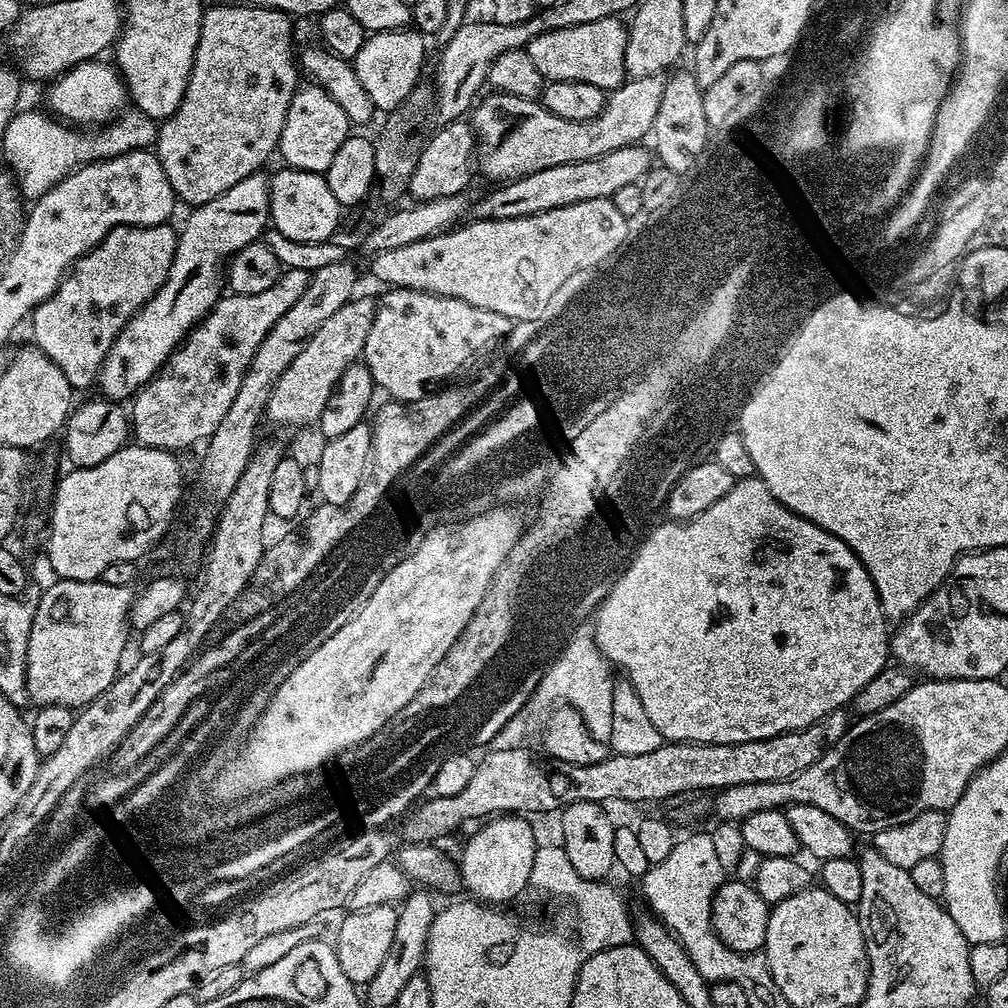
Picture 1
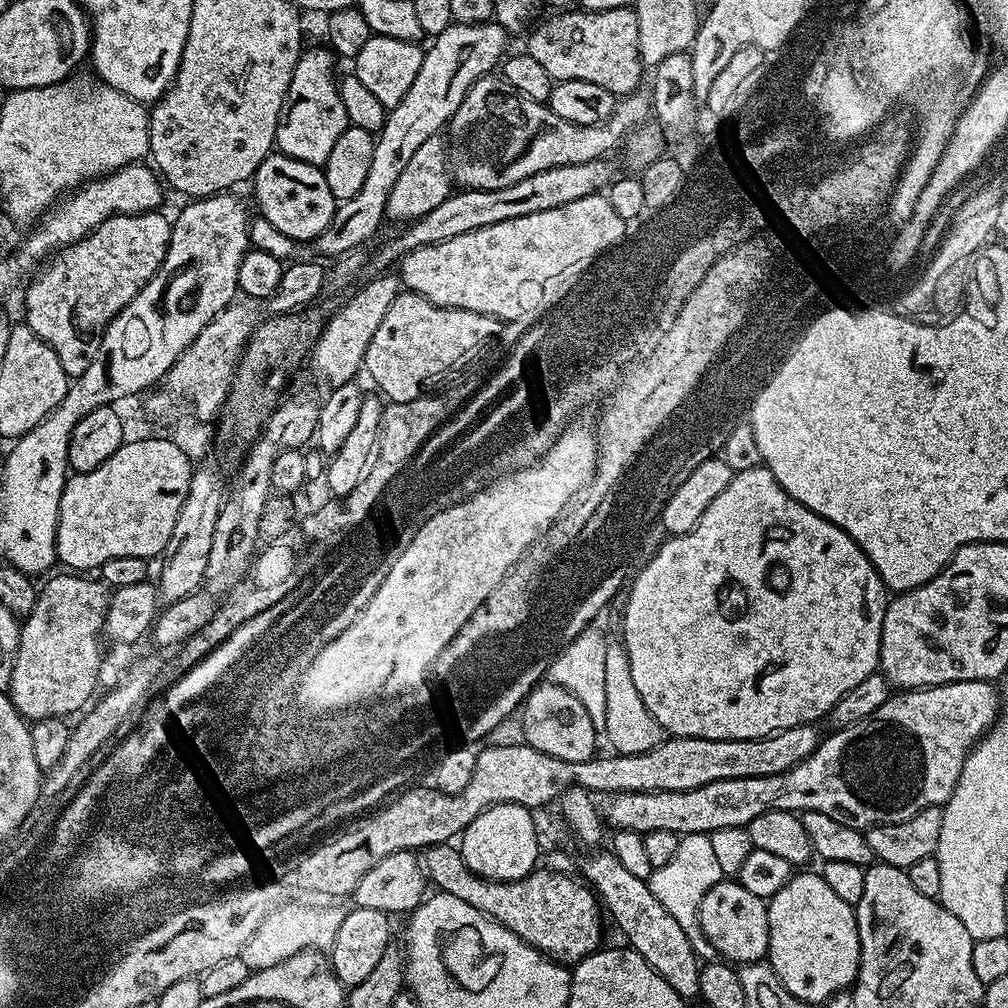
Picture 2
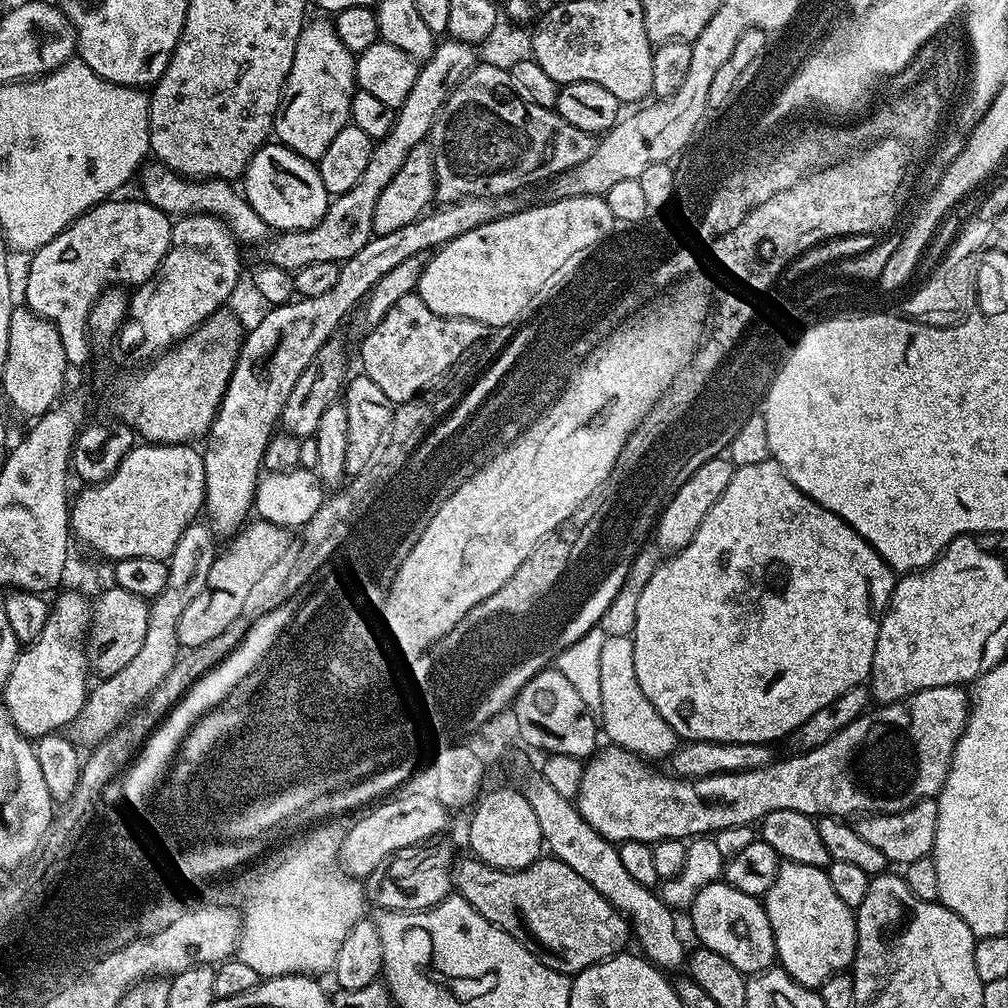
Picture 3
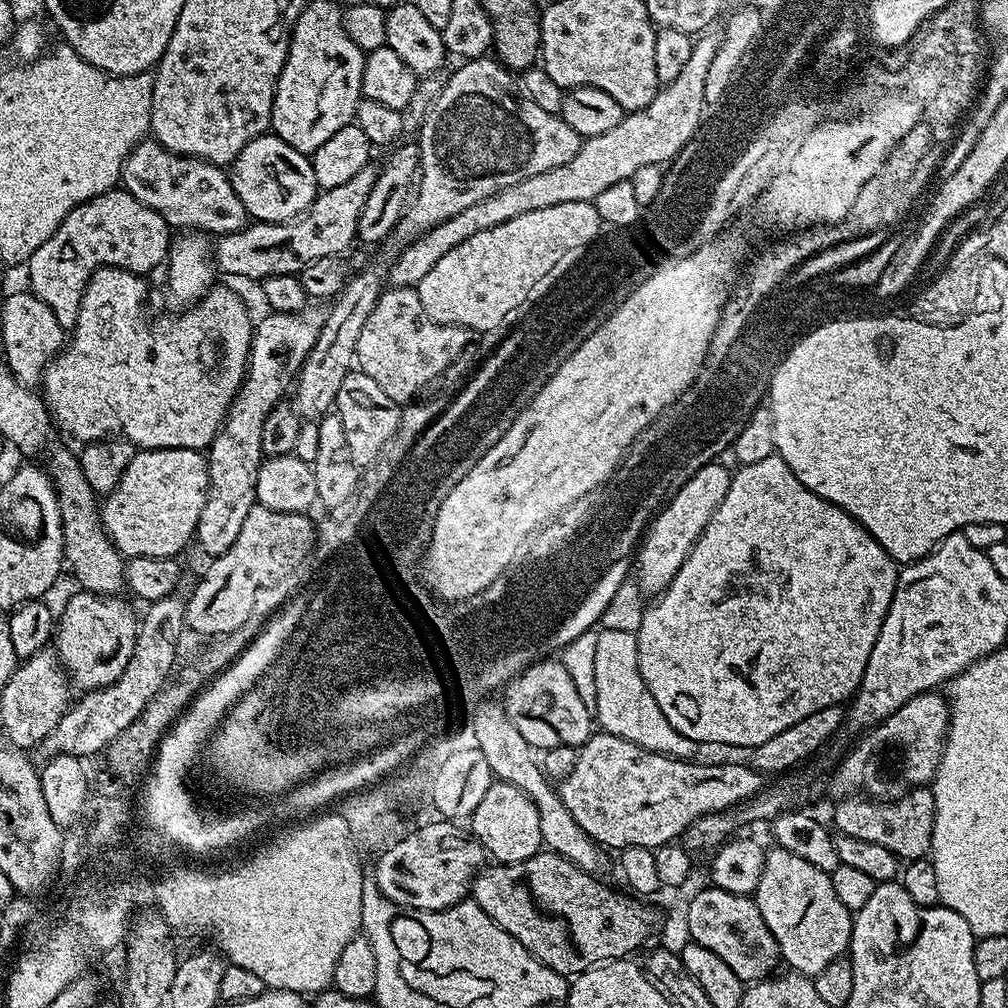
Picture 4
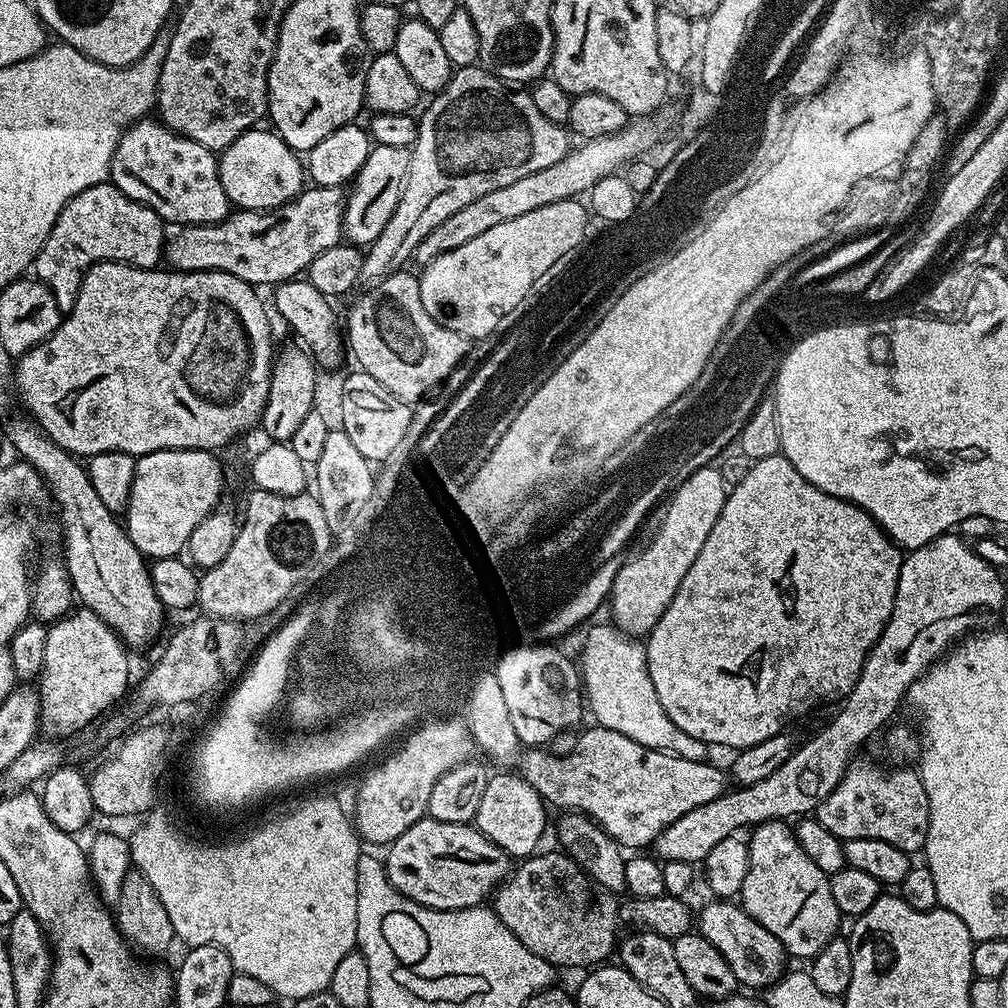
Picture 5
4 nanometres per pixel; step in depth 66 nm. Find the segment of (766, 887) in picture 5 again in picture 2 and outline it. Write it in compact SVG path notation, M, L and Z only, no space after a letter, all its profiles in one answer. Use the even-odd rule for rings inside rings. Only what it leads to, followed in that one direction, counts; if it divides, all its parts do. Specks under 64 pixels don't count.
M800 870L792 875L767 901L768 905L768 954L767 963L771 964L774 974L779 978L781 986L790 990L794 998L806 1002L810 1006L827 1005L834 994L851 989L856 983L856 975L860 969L860 939L858 938L858 922L856 909L851 904L842 902L830 886L826 886L823 875Z

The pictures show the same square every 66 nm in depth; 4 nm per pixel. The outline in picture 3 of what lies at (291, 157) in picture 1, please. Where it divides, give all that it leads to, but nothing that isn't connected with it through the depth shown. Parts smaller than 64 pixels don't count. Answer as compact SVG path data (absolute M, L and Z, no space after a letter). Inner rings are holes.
M320 18L305 23L300 31L298 46L294 46L294 62L290 66L290 74L284 83L280 95L280 105L276 111L274 136L279 143L285 144L302 158L313 162L319 161L322 154L326 154L326 146L334 142L334 134L350 123L352 115L352 93L357 91L356 56L342 46L342 38L338 38L335 23L328 18Z

